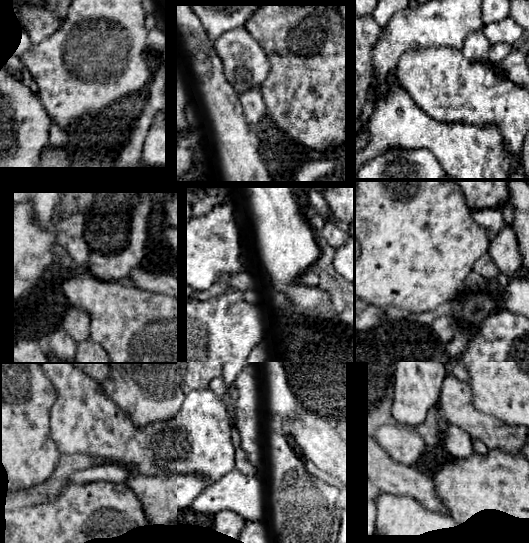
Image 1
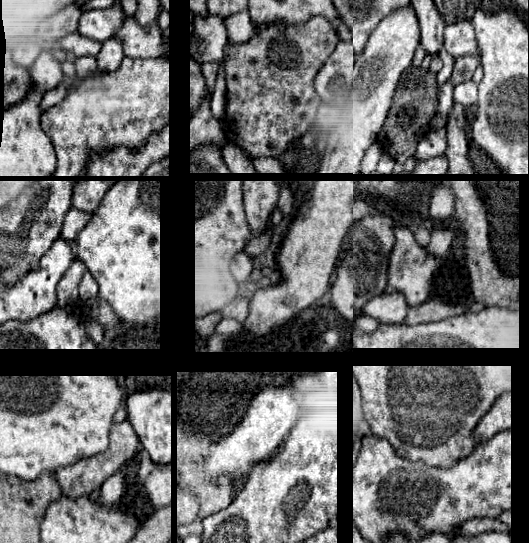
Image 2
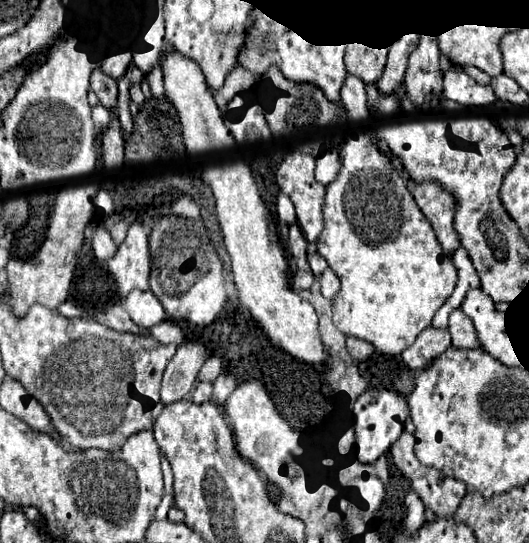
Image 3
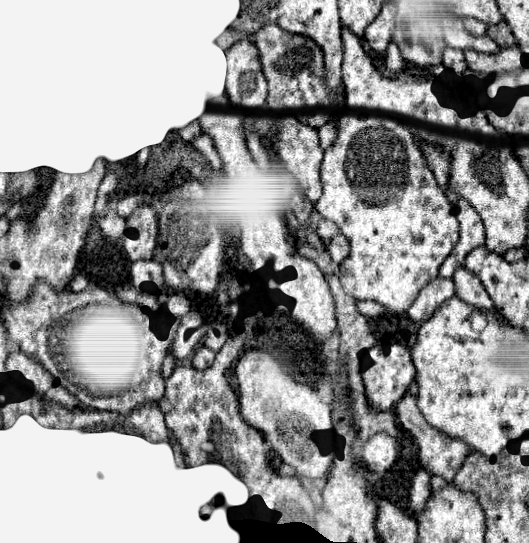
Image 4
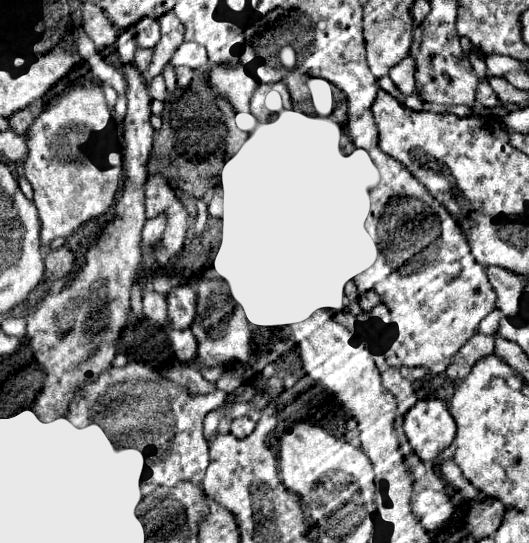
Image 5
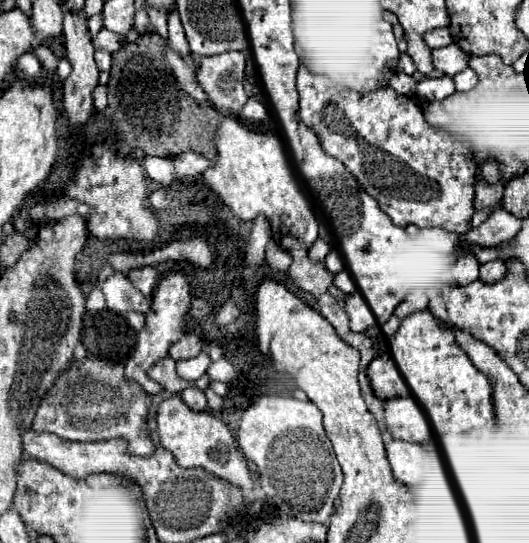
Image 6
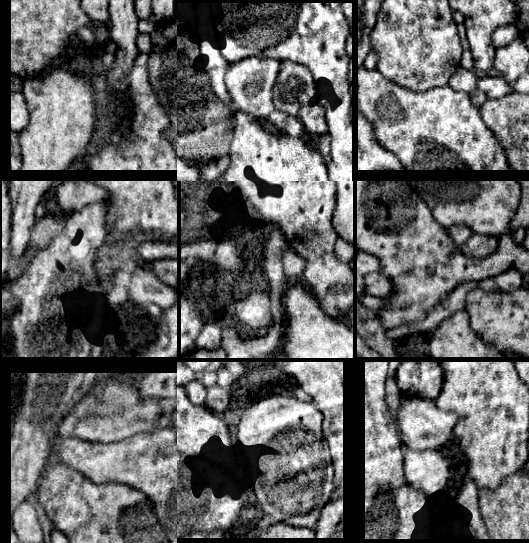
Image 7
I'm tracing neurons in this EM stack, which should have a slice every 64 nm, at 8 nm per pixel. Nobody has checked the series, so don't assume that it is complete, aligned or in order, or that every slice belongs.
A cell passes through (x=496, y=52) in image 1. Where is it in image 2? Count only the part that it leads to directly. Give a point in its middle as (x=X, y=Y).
(x=85, y=67)

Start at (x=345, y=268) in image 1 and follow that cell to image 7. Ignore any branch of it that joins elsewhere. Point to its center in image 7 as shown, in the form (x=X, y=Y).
(x=378, y=284)

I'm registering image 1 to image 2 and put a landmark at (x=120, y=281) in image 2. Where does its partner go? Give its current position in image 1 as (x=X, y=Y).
(x=439, y=277)

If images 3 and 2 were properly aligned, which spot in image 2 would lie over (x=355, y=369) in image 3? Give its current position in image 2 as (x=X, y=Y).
(x=204, y=344)

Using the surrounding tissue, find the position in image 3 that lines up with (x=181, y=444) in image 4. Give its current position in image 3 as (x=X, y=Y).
(x=174, y=479)

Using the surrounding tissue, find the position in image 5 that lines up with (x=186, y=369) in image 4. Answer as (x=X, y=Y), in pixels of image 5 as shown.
(x=227, y=439)

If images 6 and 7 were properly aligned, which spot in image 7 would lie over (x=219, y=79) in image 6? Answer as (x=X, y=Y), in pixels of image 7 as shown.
(x=247, y=85)

